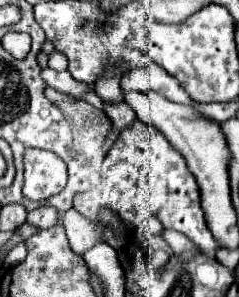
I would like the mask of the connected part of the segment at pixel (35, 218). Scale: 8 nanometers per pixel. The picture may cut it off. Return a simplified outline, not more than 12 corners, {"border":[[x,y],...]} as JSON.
{"border":[[41,205],[29,211],[27,223],[37,229],[57,225],[57,209]]}

